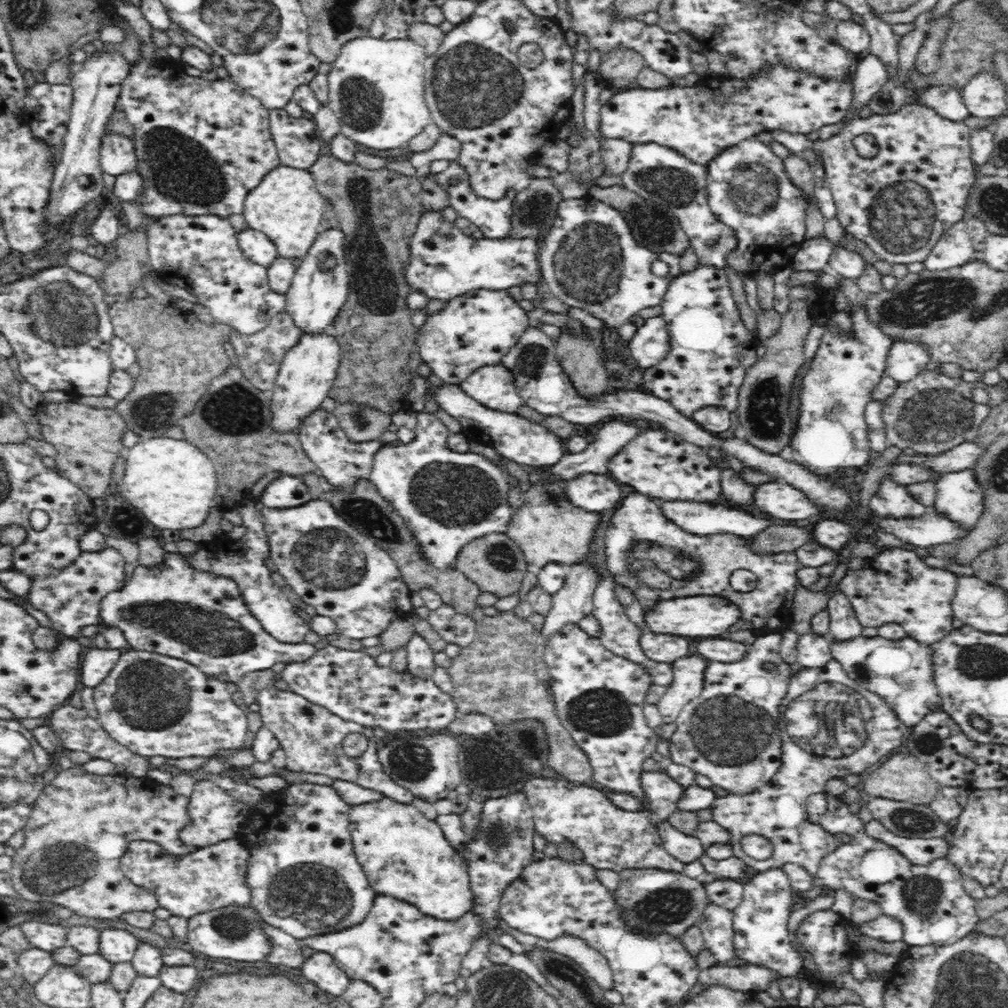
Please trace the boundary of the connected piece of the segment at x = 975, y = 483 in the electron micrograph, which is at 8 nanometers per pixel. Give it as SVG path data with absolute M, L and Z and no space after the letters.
M975 468L940 474L934 509L973 528L985 511L985 492Z

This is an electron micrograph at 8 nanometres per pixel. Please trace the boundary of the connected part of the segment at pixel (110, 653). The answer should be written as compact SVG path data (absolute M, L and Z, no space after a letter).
M90 649L82 658L79 682L94 688L108 677L112 666L120 657L121 649Z

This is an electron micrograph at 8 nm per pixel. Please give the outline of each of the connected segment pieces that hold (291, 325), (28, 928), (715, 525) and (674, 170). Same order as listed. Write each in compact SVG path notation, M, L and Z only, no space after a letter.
M282 312L274 315L270 320L270 325L262 331L251 335L236 335L232 338L231 344L243 375L260 390L272 391L284 355L298 342L298 338L302 333L302 329L294 323L293 316L290 316L287 312Z
M24 922L21 924L27 939L32 947L42 948L48 951L55 951L59 948L68 947L68 928L58 923L48 924L44 922Z
M661 501L660 511L670 523L679 526L687 534L695 536L720 536L730 535L738 538L754 537L758 532L773 524L769 520L761 520L760 517L752 516L739 508L730 507L728 504L708 505L688 501Z
M635 144L629 167L624 174L623 187L642 199L664 207L678 219L687 234L691 249L699 258L700 265L724 269L729 264L729 254L737 248L737 240L726 225L722 225L713 213L707 196L709 168L666 145Z

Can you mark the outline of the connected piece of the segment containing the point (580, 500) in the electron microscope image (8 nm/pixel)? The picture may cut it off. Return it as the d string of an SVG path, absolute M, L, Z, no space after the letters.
M585 474L566 483L562 492L574 507L600 515L618 508L623 499L620 486L610 474Z

